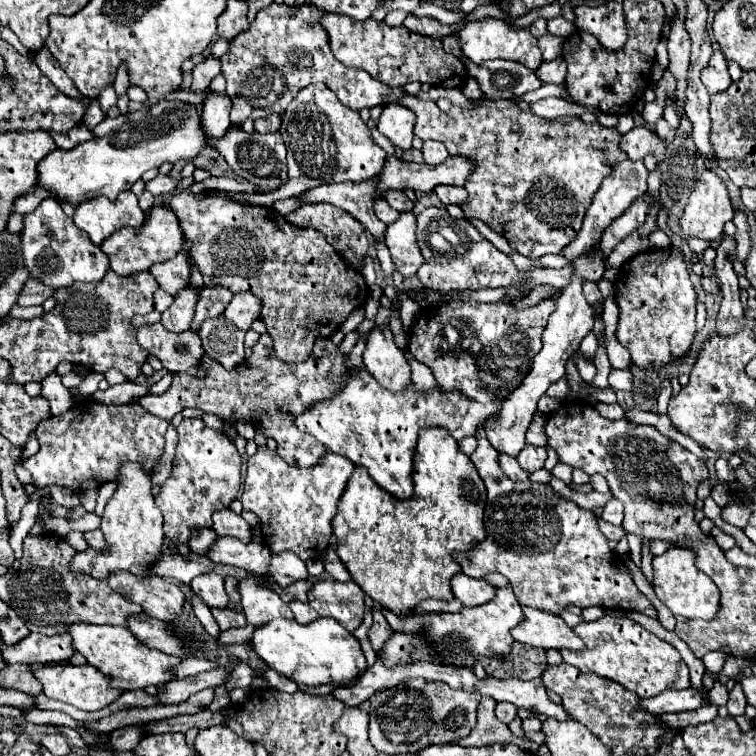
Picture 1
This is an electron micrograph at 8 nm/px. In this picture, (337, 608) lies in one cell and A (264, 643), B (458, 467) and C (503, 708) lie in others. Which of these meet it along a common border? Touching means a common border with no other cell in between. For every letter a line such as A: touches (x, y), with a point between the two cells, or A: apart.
A: touches (338, 623)
B: touches (359, 586)
C: apart

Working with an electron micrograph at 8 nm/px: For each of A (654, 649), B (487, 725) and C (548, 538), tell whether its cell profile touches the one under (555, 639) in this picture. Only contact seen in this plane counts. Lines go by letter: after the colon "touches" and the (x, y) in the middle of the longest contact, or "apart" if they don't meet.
A: touches (580, 639)
B: apart
C: touches (540, 609)

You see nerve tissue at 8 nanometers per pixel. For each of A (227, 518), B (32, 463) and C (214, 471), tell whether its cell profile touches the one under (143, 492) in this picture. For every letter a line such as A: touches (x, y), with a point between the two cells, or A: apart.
A: apart
B: touches (132, 461)
C: touches (162, 517)

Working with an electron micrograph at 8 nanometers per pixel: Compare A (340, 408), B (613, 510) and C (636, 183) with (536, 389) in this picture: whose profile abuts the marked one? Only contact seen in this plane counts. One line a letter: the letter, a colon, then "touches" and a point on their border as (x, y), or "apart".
A: touches (493, 415)
B: apart
C: touches (586, 250)

